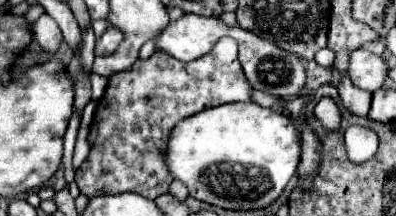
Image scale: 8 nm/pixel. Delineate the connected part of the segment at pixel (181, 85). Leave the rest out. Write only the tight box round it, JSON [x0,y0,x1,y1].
[76,39,254,199]

